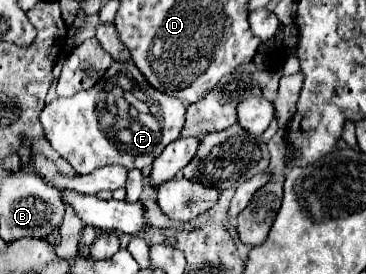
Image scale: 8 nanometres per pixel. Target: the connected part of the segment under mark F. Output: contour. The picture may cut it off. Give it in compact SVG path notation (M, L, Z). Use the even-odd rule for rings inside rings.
M113 61L107 73L93 85L73 97L57 97L41 111L41 123L51 147L67 159L77 173L91 173L105 165L123 165L127 169L149 167L161 151L179 137L185 123L185 105L177 97L153 89L139 69L127 61ZM127 77L131 101L115 101L115 89Z

